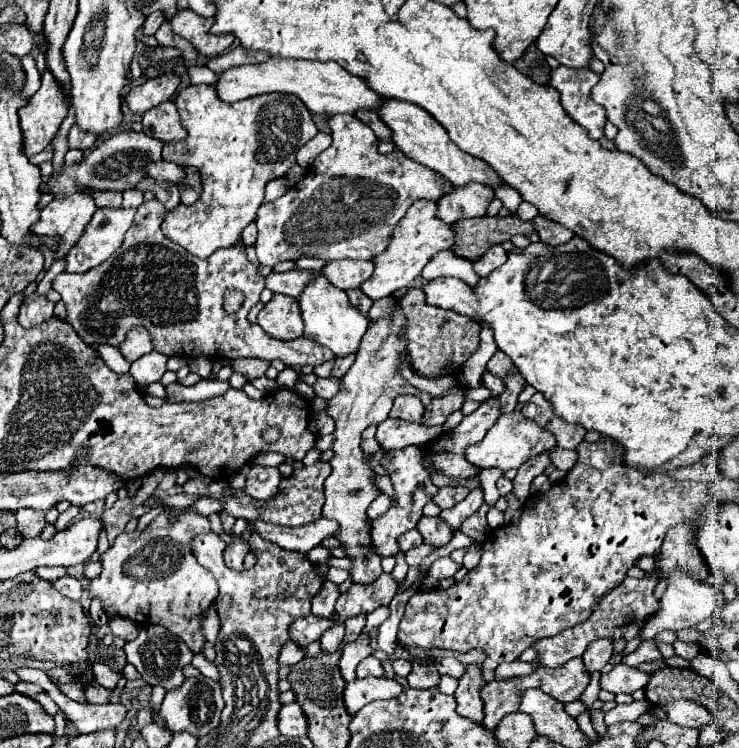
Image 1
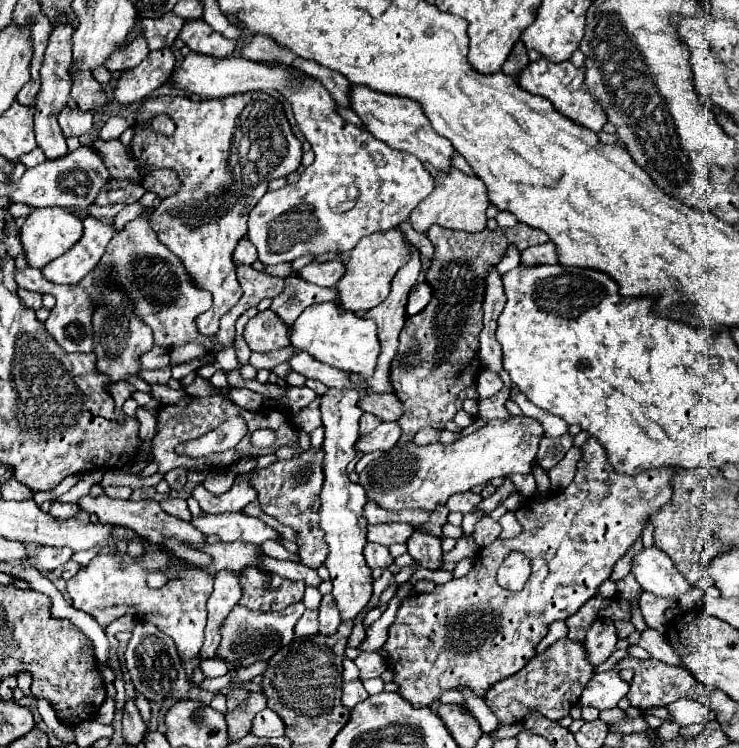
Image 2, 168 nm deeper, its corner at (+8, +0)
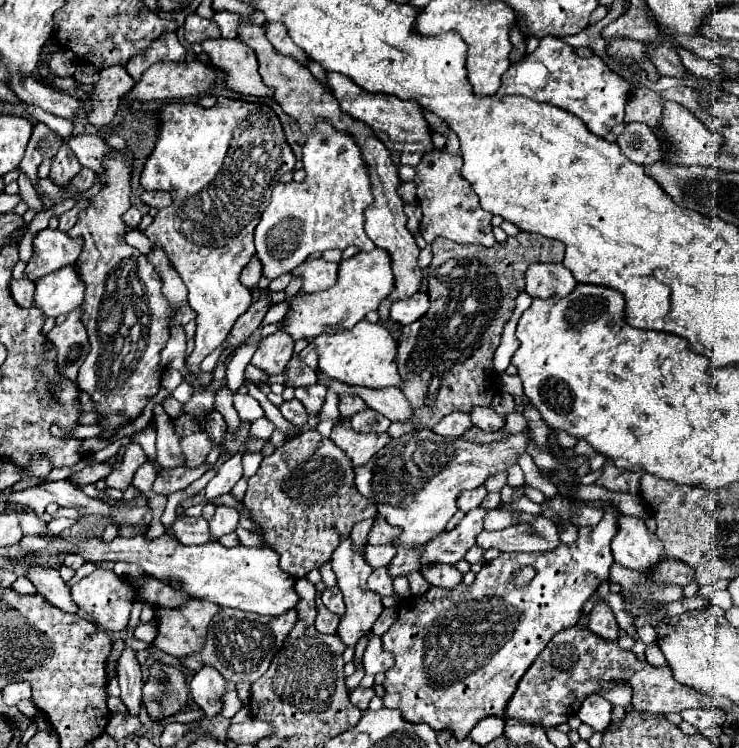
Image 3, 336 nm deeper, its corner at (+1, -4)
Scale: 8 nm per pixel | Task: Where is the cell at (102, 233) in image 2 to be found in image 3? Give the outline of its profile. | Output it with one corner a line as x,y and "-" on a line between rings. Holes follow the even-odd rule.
75,265
59,269
47,277
43,277
33,295
33,307
37,307
43,317
59,317
63,313
71,313
73,309
81,307
83,291

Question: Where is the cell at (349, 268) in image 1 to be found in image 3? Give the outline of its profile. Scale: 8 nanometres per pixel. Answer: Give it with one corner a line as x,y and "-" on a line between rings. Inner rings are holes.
307,259
291,275
303,277
301,289
305,293
317,293
325,291
327,287
333,287
333,283
337,281
337,267
337,263
329,263
325,259

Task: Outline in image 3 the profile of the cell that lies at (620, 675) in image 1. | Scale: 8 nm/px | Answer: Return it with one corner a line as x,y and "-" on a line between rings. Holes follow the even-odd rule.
589,695
577,711
577,717
581,719
581,723
593,727
593,731
603,731
611,723
611,709
613,705
603,697

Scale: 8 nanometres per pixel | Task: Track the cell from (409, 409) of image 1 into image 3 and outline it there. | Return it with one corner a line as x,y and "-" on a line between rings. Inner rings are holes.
337,393
337,397
339,397
339,415
341,417
353,417
357,411
365,409
365,401
359,395

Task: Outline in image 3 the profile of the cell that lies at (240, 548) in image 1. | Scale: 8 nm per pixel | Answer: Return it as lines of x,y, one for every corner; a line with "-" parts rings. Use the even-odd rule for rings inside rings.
203,667
199,673
193,675
189,691
193,695
193,701
205,711
205,715
215,717
223,709
223,695
227,693
227,681
213,667

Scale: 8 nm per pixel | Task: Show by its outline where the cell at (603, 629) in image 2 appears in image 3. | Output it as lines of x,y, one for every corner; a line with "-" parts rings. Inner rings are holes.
599,598
596,602
591,615
589,615
589,629
603,637
603,639
609,639
609,641
617,641
619,639
619,625
615,621
615,615
613,611
607,604
607,602
602,598

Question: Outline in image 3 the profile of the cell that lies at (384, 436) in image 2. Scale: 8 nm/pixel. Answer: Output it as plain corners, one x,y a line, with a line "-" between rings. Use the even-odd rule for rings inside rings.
339,419
333,425
333,431
329,435
329,439
347,453
347,457
353,461
353,465
365,465
379,449
385,447
385,443
389,443
389,435
387,433
359,433
351,427
349,419

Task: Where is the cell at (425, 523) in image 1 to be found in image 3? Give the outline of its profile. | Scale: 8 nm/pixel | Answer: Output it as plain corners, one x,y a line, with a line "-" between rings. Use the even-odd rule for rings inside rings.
429,565
421,573
429,585
443,589
453,589
463,581
463,575
453,565

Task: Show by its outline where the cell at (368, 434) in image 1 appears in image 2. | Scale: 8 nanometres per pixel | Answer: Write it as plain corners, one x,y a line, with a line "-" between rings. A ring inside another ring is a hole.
364,413
364,415
360,417
360,435
368,435
368,433
374,431
378,425
380,425
380,419
378,419
378,417
374,417
374,415
370,415
370,413

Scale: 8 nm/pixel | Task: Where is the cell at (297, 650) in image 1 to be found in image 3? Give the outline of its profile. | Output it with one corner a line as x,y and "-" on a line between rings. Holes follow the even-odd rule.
317,597
317,607
319,607
319,613
317,613
317,619
315,619
315,627
319,633
327,633
327,635
333,635
337,631
337,625
339,625
339,619
337,615
331,615
331,611
327,611
323,607
323,603
319,601

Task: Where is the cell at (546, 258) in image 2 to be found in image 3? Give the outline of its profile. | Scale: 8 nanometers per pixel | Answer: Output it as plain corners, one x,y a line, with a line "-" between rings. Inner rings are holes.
535,263
527,271
527,295
531,299
561,299
573,291
577,281
561,263

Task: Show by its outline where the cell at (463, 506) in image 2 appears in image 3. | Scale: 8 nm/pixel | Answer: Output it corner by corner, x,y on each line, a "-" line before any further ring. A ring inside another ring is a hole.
481,485
481,487
473,489
473,491
463,491
463,493
457,497
457,507
459,507
463,513
467,513
467,511
479,507
479,503
483,501
485,495
487,495
485,485

